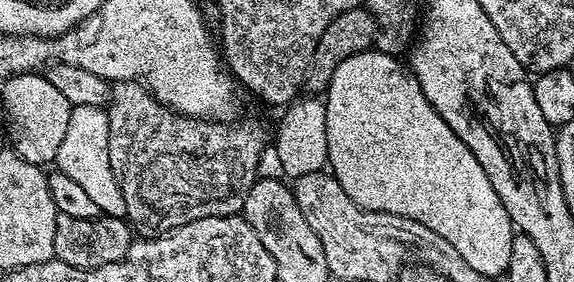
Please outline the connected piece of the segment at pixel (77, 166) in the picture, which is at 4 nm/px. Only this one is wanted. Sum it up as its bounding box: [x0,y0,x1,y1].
[55,106,126,218]

